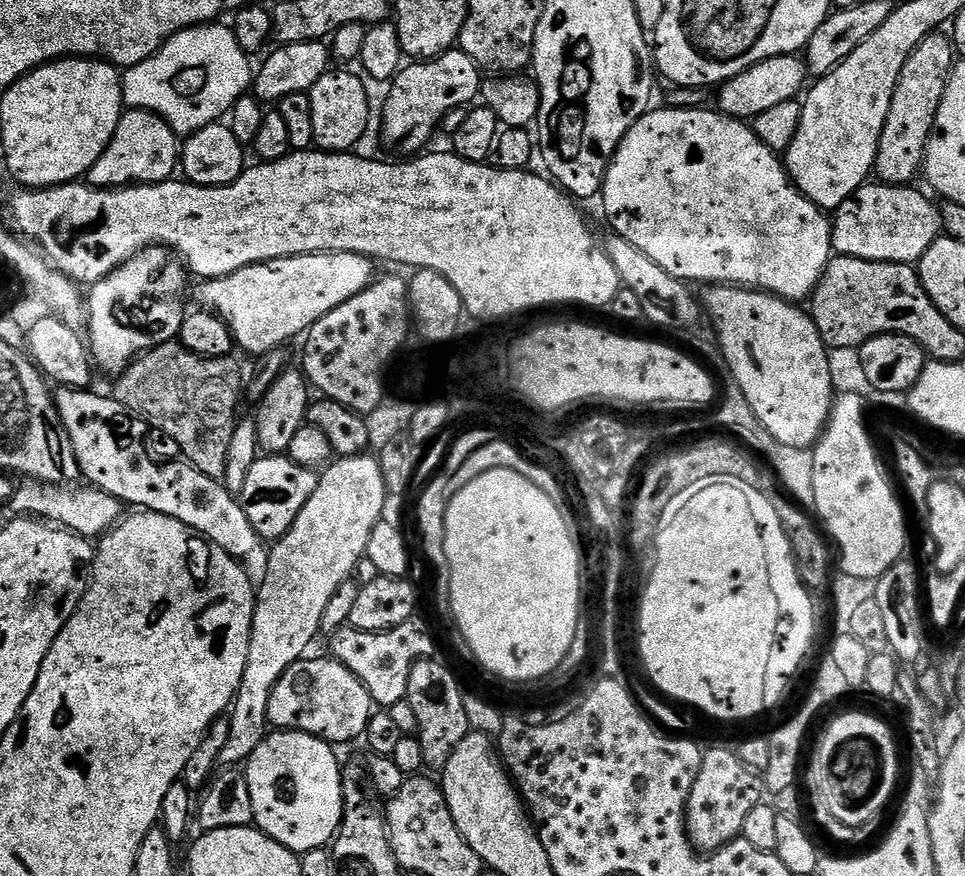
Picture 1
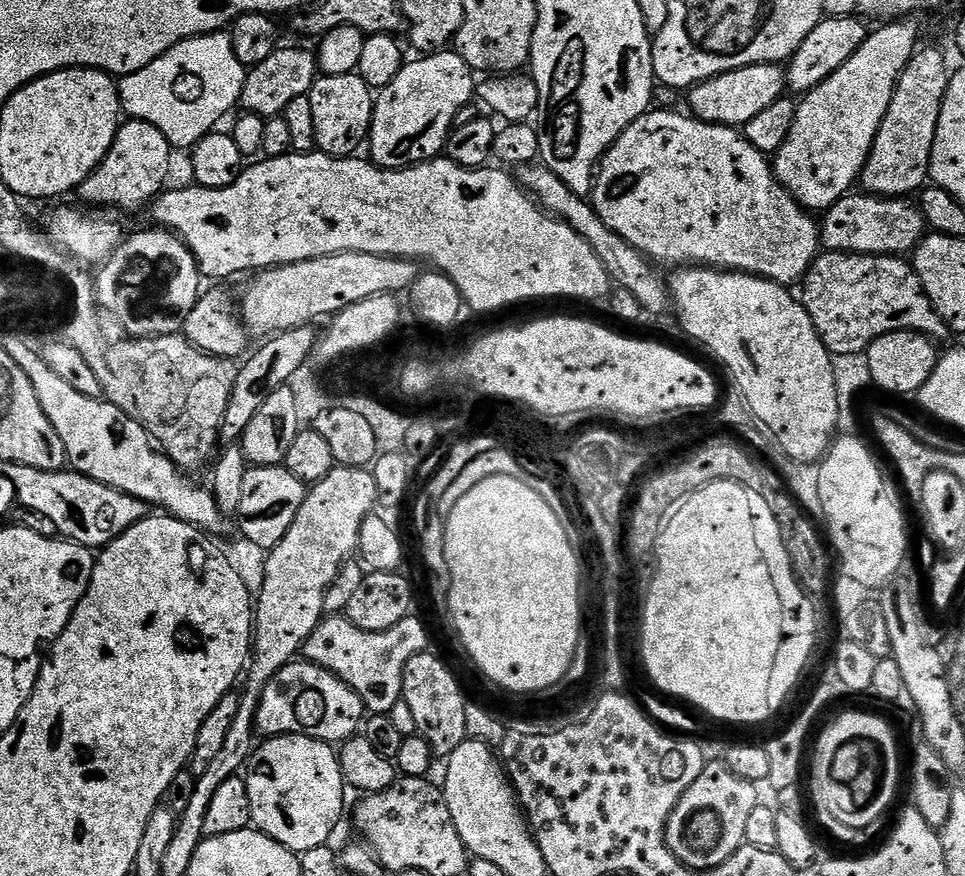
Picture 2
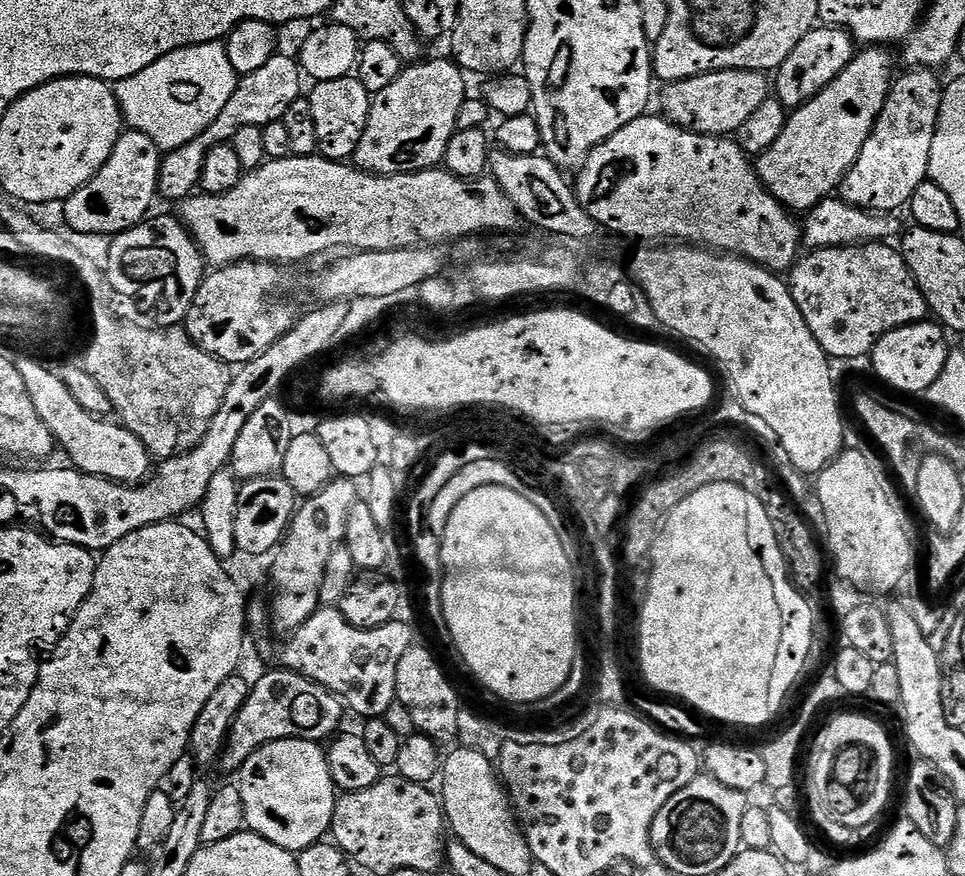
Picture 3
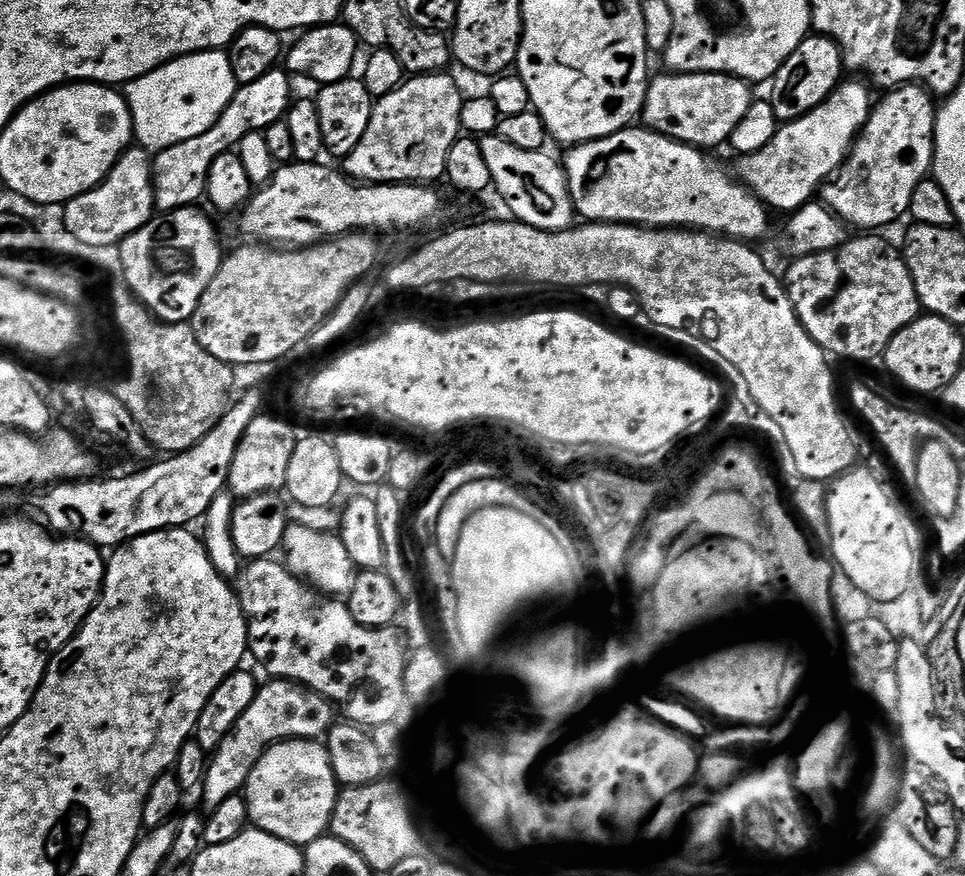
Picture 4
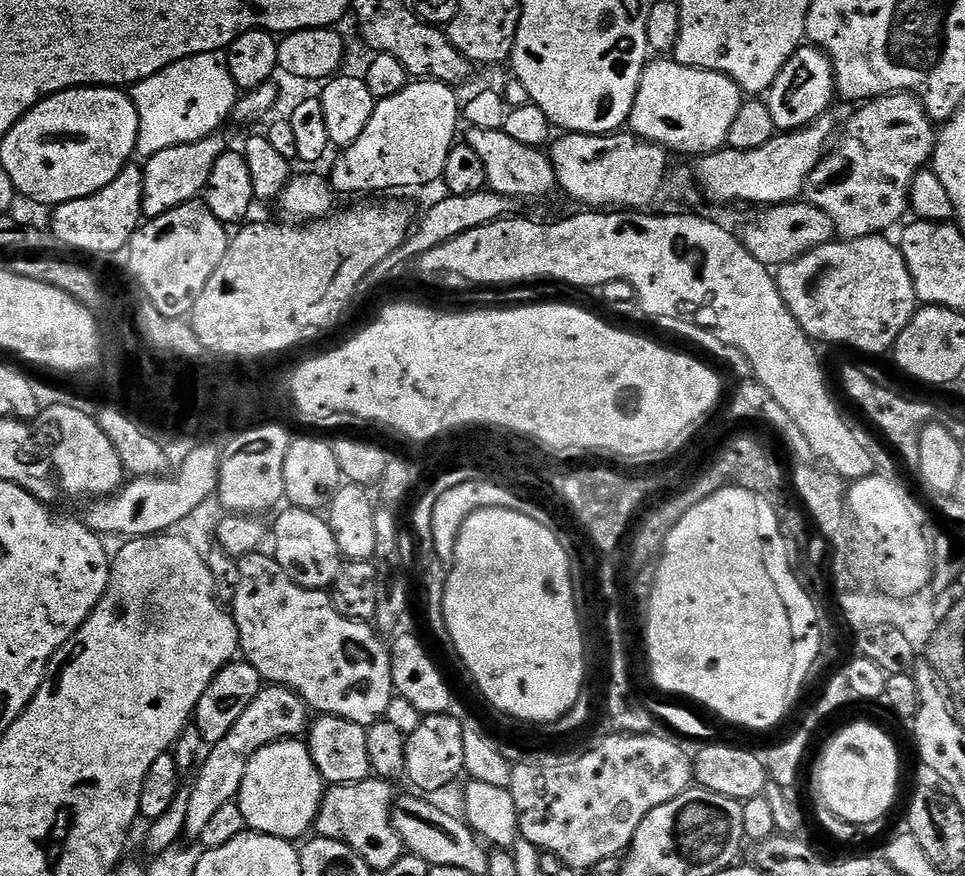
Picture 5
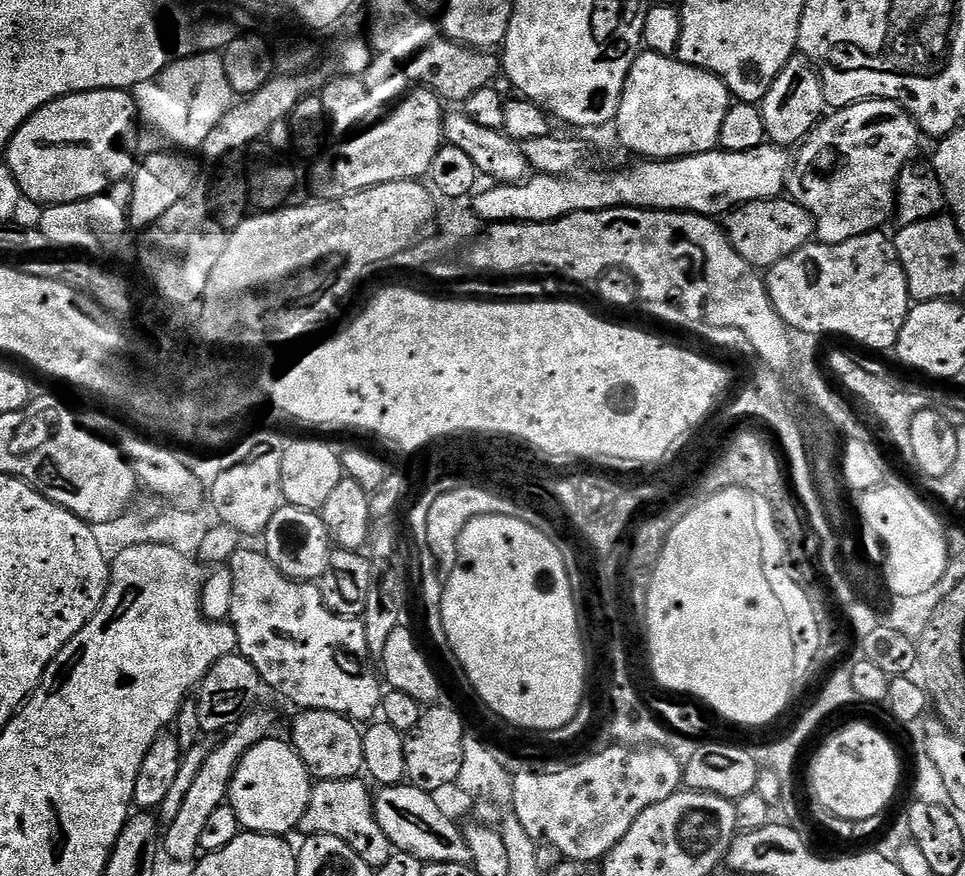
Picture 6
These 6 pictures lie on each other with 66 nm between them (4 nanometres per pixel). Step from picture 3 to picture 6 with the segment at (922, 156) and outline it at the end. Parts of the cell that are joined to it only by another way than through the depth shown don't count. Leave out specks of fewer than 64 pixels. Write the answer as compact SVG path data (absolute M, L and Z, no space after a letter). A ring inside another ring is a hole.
M859 100L856 104L848 104L845 108L837 108L831 114L825 115L824 119L817 124L815 130L808 135L808 139L799 145L798 151L800 153L795 153L792 161L792 171L788 174L786 185L787 195L795 200L797 204L801 204L814 218L819 243L837 244L838 242L846 242L850 238L858 238L867 232L883 229L885 227L883 224L888 219L890 221L893 219L896 210L898 174L902 174L902 170L917 155L916 147L919 146L920 140L922 141L922 133L920 127L914 122L914 118L903 106L893 100Z

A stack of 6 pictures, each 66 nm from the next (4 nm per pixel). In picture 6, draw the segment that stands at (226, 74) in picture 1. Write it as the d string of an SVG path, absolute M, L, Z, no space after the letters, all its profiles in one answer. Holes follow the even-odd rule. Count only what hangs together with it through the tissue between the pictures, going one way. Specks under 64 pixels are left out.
M203 52L185 60L173 60L166 70L142 82L134 90L138 117L138 148L141 153L199 149L206 134L222 122L234 103L234 93L226 78L223 55Z

